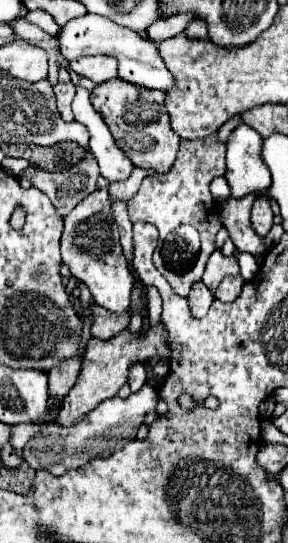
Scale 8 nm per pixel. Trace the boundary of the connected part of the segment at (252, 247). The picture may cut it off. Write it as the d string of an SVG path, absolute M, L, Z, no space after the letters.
M259 192L245 194L243 198L229 198L219 208L221 222L229 230L229 236L233 240L233 244L237 246L237 250L239 252L249 252L255 258L259 258L259 256L263 256L267 252L265 238L259 236L251 228L251 222L249 222L251 206L253 206L253 200L255 200L257 194Z

